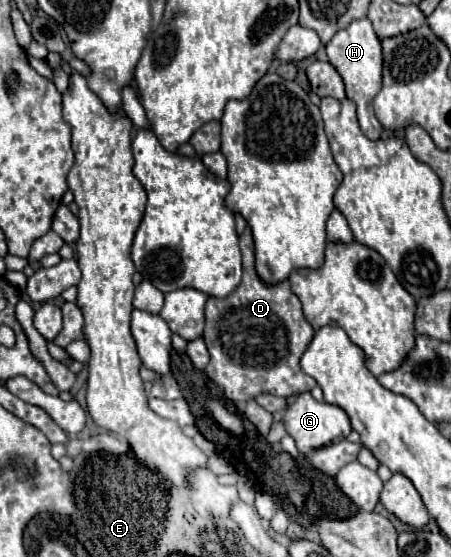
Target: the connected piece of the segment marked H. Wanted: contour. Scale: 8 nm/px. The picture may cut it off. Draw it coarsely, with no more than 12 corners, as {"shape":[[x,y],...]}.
{"shape":[[369,19],[327,43],[329,63],[357,105],[359,127],[377,141],[381,89],[381,41]]}

